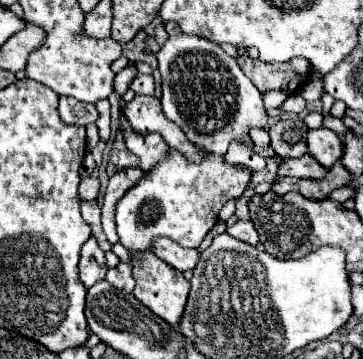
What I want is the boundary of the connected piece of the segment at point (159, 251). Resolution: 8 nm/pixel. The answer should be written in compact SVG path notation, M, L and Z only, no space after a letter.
M158 237L156 241L152 241L152 251L162 261L166 261L170 267L174 267L178 271L194 269L198 263L198 257L200 257L198 249L184 249L168 237Z

